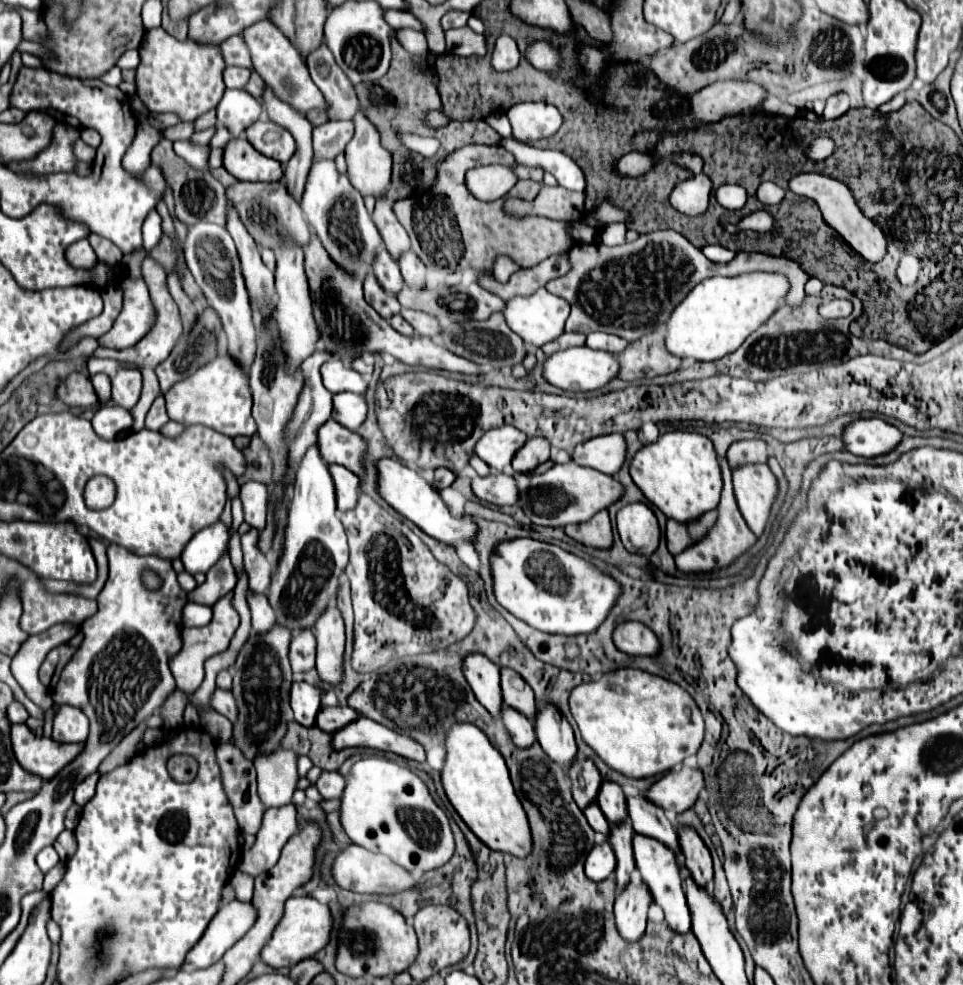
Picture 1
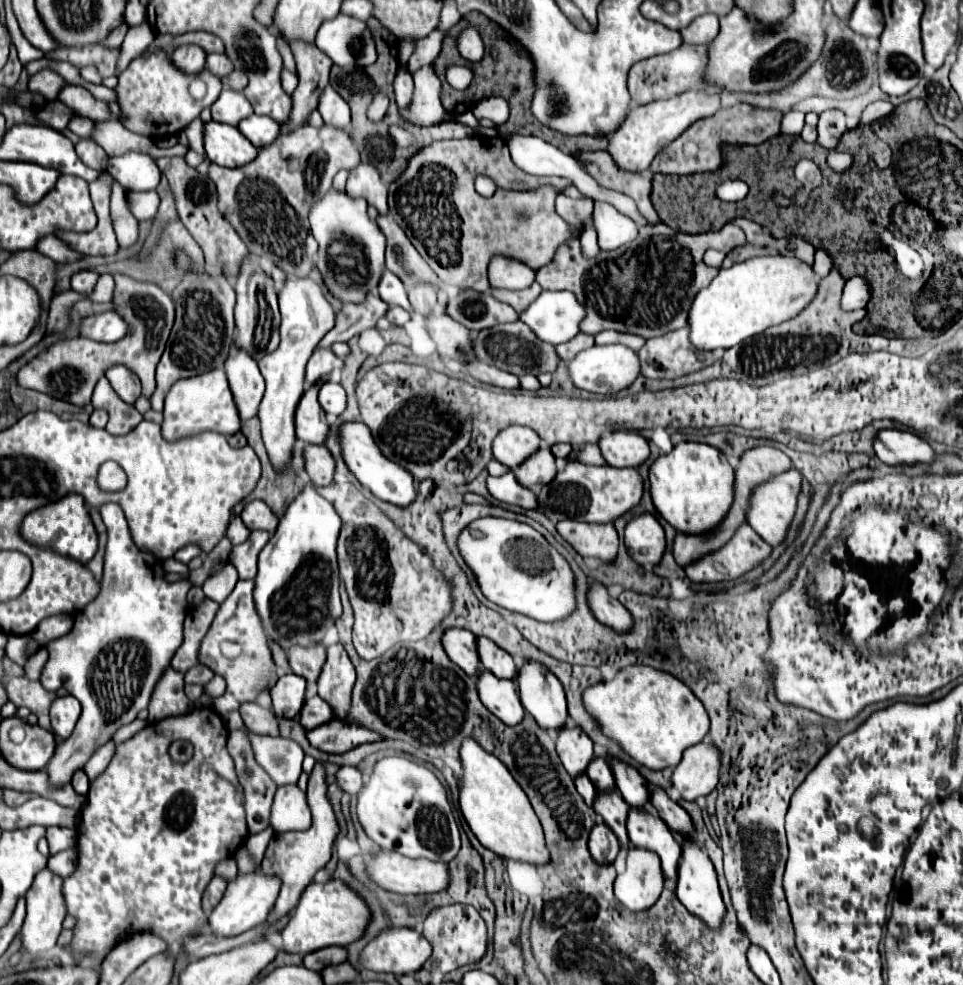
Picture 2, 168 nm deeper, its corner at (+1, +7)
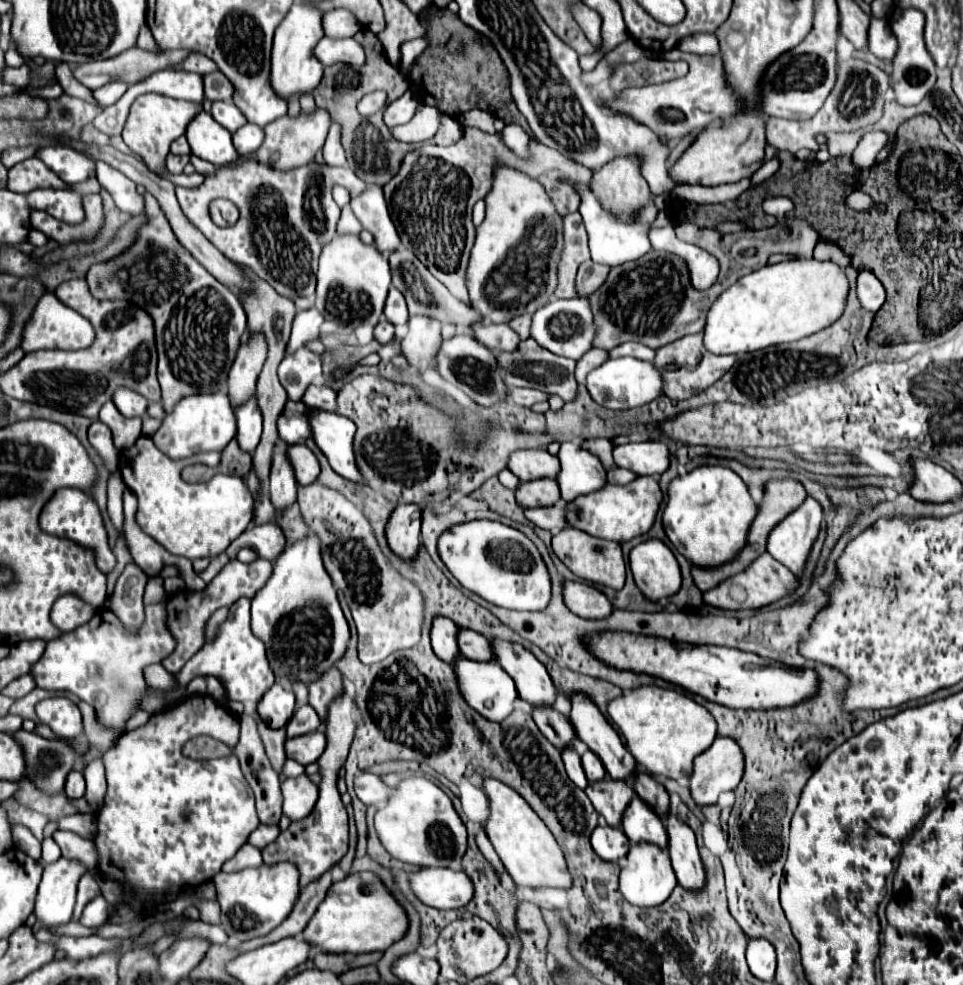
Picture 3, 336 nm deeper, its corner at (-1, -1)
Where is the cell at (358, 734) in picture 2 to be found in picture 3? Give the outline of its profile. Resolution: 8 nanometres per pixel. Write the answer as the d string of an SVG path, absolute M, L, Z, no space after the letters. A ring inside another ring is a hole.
M312 731L302 737L294 737L286 741L286 757L298 761L300 765L310 765L318 761L318 757L324 753L326 737L322 731Z

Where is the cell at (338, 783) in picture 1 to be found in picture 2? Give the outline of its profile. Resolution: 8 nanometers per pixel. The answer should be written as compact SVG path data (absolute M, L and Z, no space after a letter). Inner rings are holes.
M340 767L336 773L336 783L342 791L356 795L362 789L362 773L356 767Z

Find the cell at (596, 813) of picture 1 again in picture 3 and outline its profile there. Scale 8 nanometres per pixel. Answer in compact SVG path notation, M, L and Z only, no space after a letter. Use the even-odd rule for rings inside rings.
M566 749L566 753L562 753L562 761L566 765L566 773L568 777L580 787L584 789L588 785L588 779L584 775L584 769L582 769L582 763L580 763L580 755L576 749Z

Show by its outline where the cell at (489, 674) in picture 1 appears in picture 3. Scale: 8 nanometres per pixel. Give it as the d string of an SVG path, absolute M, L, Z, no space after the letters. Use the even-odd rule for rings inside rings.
M436 615L432 619L432 629L430 629L432 649L442 661L446 661L450 665L460 655L456 635L458 635L458 625L454 625L454 621L450 621L448 617L442 617L442 615Z

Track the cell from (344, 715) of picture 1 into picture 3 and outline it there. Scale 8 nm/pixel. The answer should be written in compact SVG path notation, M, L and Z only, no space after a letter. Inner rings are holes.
M306 705L306 707L298 707L294 711L292 721L288 721L284 729L286 729L288 737L298 737L298 735L306 735L306 733L316 731L320 727L320 723L322 721L320 721L318 713L310 705Z

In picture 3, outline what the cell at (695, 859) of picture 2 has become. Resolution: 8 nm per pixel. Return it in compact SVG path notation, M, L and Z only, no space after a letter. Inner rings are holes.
M668 813L664 821L668 831L668 851L678 883L690 891L698 891L704 887L704 867L698 855L694 831L672 813Z

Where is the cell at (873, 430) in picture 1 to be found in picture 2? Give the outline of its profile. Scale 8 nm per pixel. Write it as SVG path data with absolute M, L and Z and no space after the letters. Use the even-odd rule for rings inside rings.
M880 429L872 441L872 449L886 465L930 463L934 459L932 447L922 437L902 429Z

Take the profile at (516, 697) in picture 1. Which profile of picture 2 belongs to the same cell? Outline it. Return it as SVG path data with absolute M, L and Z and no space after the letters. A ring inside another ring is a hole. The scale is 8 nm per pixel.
M486 637L478 639L478 653L480 653L482 667L490 671L492 675L500 679L510 679L510 681L518 677L518 667L514 665L514 659L504 649L500 649L496 643L492 643L490 639Z

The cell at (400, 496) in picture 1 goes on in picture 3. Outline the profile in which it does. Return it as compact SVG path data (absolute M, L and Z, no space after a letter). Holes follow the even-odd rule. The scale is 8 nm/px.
M310 409L308 417L312 427L312 439L326 455L330 467L346 479L362 481L352 451L356 425L338 413L322 413L320 409Z

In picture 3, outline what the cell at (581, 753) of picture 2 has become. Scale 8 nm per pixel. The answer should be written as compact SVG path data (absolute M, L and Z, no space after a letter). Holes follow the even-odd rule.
M550 707L550 709L532 709L532 717L534 717L534 723L538 725L538 729L542 731L542 735L554 747L564 749L566 745L574 743L574 739L576 739L574 727L570 725L568 717L558 713L554 707Z

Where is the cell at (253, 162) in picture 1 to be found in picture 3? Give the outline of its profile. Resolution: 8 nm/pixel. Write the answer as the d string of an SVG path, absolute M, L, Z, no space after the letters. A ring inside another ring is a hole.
M206 111L196 113L194 121L190 121L186 127L186 139L196 157L206 159L214 165L226 165L238 159L230 133Z

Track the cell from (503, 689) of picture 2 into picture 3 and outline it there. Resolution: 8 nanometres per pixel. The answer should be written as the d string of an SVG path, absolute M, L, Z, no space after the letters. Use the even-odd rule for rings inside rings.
M458 657L458 661L454 661L452 669L454 669L462 697L482 717L486 717L490 721L502 721L512 713L512 703L518 697L518 693L514 689L512 677L500 665L496 665L496 661L480 661L478 663L478 661L470 661L466 657Z

